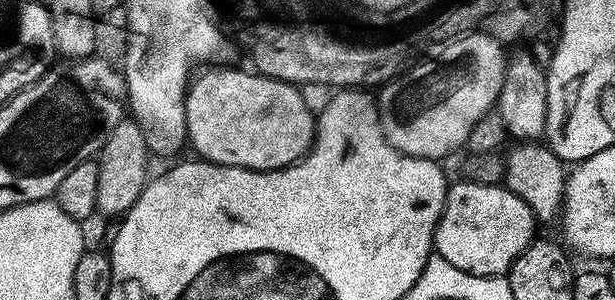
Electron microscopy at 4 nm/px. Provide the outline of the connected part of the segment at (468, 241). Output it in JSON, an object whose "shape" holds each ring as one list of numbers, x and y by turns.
{"shape":[[469,182,449,184,446,204,434,230,434,251,437,258,470,275,505,276,516,257,536,238,534,211,504,185]]}

